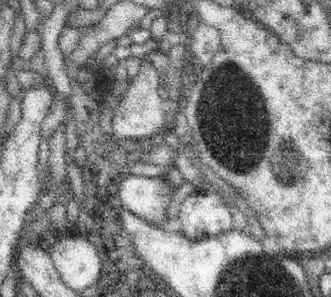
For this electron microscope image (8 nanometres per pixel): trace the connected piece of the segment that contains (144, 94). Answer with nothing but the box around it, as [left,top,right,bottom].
[111,56,169,142]

